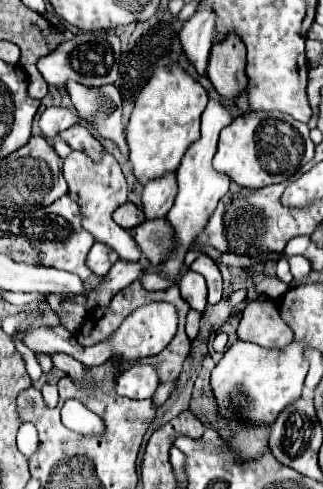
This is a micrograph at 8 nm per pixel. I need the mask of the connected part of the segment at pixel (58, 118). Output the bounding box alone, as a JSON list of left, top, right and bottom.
[38,107,80,139]

